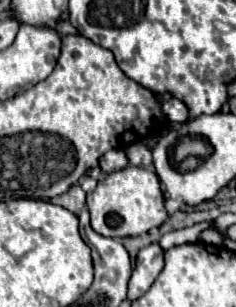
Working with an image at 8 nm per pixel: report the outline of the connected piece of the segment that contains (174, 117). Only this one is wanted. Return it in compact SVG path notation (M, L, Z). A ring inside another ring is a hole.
M170 98L162 104L162 114L168 122L186 122L188 120L188 108L184 102Z

